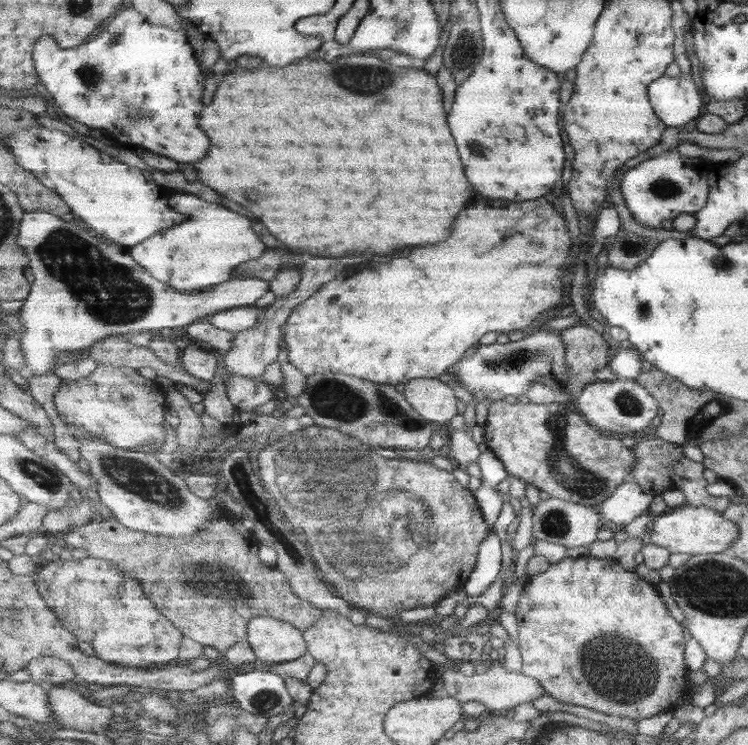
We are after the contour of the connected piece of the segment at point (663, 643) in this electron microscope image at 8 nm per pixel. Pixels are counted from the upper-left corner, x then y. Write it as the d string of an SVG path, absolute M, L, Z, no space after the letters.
M594 556L564 557L559 562L550 566L546 572L536 574L529 578L526 593L521 597L515 611L519 633L519 650L522 658L522 666L519 671L522 674L535 678L544 686L546 694L566 704L585 706L609 715L621 716L624 719L633 719L638 722L640 719L651 718L664 709L673 709L678 706L680 699L691 699L693 691L687 679L687 666L685 665L685 642L682 625L670 615L670 611L660 598L656 585L646 582L635 572L628 572L613 557L594 558Z

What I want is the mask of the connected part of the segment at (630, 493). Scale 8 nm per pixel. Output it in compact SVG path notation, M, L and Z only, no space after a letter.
M627 479L598 506L598 514L604 524L620 530L638 516L648 513L652 500L652 495L644 493L634 480Z

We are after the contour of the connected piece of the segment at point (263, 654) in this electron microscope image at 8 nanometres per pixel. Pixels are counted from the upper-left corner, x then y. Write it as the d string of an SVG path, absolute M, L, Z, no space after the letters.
M272 616L252 619L249 630L251 642L260 662L283 663L298 660L309 652L303 630L291 622Z

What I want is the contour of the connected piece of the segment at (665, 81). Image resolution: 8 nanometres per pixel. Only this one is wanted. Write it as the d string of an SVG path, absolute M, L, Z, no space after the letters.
M681 72L678 78L670 78L662 75L652 81L647 87L647 100L652 105L656 116L667 127L693 126L694 122L705 112L705 104L708 97L697 73L685 74Z

